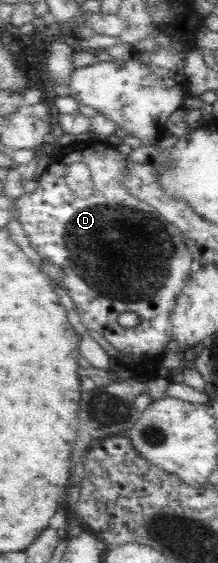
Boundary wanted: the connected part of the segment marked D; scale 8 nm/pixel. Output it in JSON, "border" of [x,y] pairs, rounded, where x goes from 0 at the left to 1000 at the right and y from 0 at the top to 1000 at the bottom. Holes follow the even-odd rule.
{"border":[[[408,243],[399,250],[353,250],[275,266],[248,288],[183,309],[174,329],[151,343],[110,343],[78,355],[78,387],[110,407],[138,437],[165,444],[193,462],[248,472],[284,472],[294,492],[284,506],[335,533],[376,575],[404,584],[459,590],[546,629],[518,636],[541,650],[606,652],[606,664],[656,677],[716,675],[752,666],[729,650],[729,638],[761,625],[761,613],[789,604],[789,574],[780,554],[807,544],[807,529],[876,490],[872,469],[885,458],[844,433],[835,414],[798,400],[761,394],[734,398],[697,391],[711,380],[679,380],[697,368],[661,357],[596,346],[560,329],[583,306],[587,275],[550,274],[486,249]],[[321,291],[394,291],[427,321],[427,343],[376,353],[321,339],[303,325],[303,302]],[[555,554],[624,554],[642,575],[578,586],[541,575]]]}

